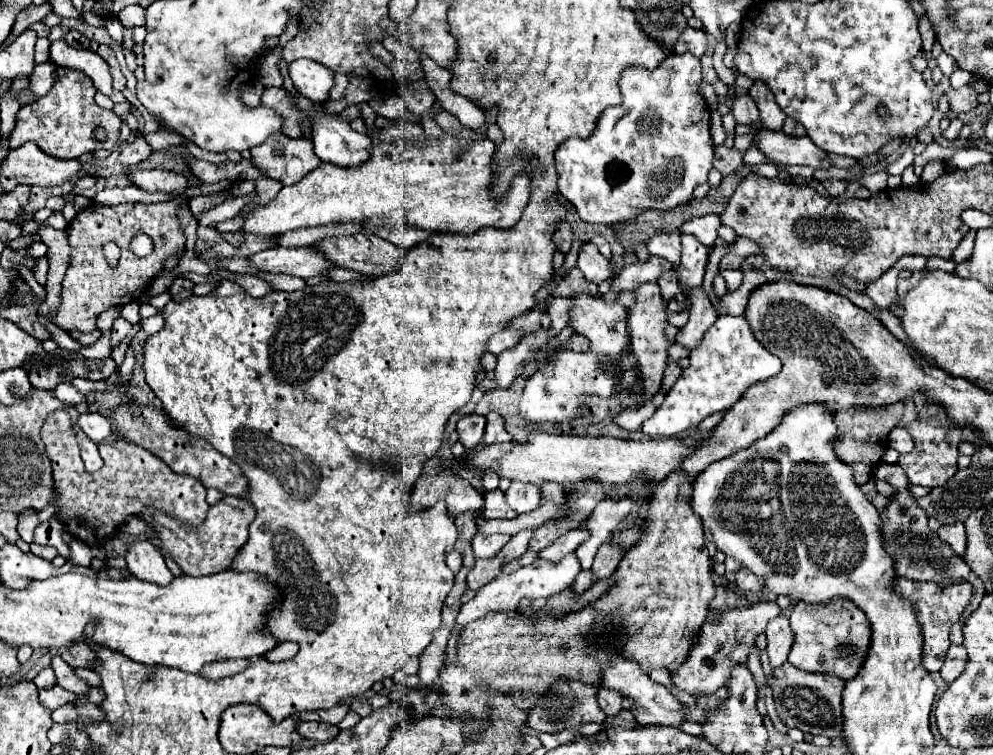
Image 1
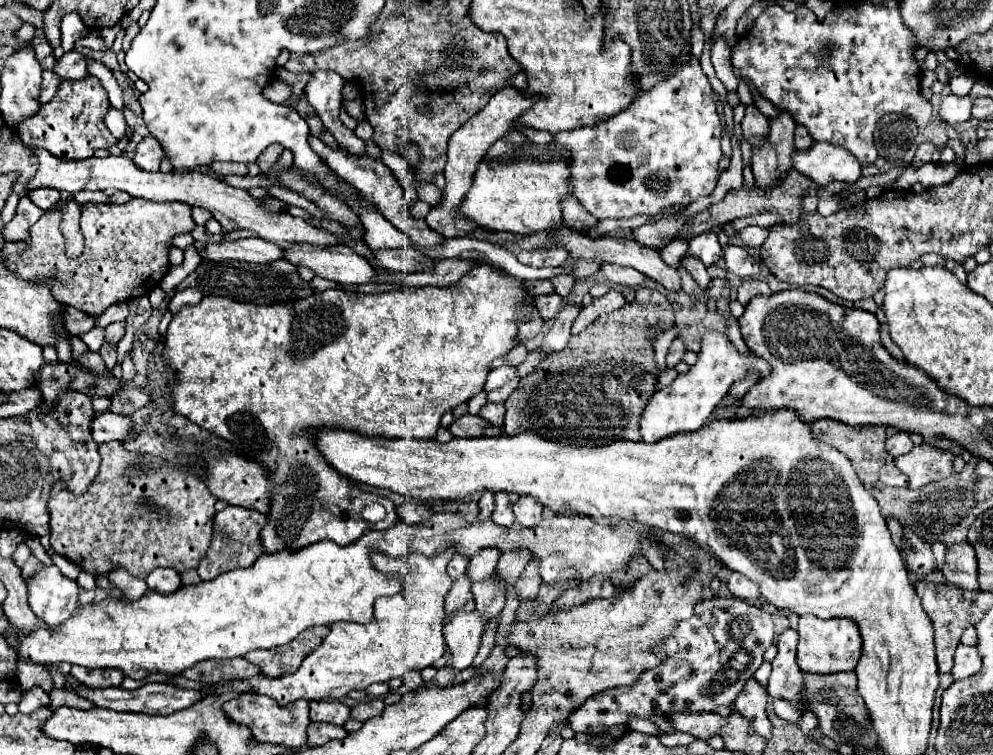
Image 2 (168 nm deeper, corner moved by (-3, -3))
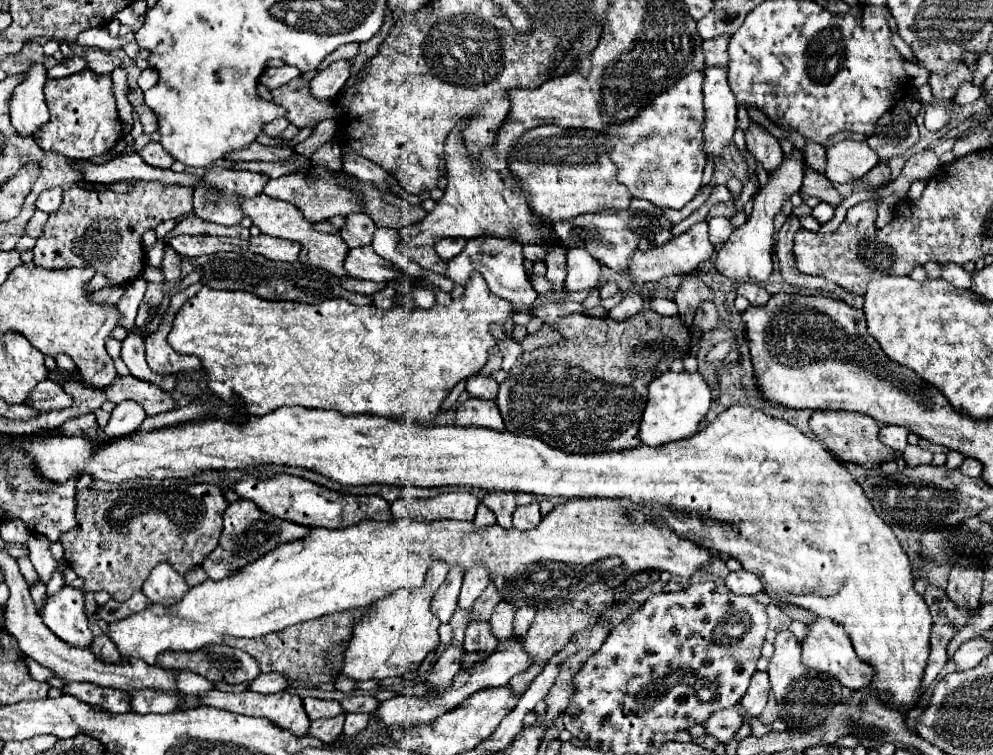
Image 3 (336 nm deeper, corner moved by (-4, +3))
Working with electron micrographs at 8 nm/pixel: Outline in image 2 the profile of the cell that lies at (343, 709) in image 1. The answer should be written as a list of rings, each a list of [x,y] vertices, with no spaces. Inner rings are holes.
[[[311,702],[311,720],[343,726],[351,716],[351,708],[341,702]]]

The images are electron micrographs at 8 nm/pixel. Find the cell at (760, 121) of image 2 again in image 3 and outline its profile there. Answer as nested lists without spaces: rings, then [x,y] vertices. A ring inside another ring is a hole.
[[[752,124],[746,132],[746,148],[768,174],[780,166],[780,160],[784,160],[780,142],[758,124]]]

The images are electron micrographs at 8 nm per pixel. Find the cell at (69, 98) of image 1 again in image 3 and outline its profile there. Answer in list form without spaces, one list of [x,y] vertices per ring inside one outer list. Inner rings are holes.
[[[84,70],[68,78],[46,80],[44,98],[50,110],[50,122],[34,134],[36,144],[44,152],[58,152],[72,160],[90,160],[112,150],[122,138],[122,122],[116,112],[108,74]]]

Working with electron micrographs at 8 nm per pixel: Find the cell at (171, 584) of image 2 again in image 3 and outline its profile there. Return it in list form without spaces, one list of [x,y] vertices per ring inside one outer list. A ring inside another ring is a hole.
[[[158,564],[144,582],[142,592],[150,602],[168,604],[168,600],[180,600],[180,596],[188,592],[188,584],[170,564]]]

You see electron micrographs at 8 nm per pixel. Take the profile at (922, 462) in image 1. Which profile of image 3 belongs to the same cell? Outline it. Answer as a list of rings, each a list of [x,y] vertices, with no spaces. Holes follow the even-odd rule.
[[[908,444],[908,448],[904,448],[904,452],[902,452],[902,458],[904,458],[906,466],[914,468],[914,466],[920,466],[920,464],[930,464],[932,462],[932,452],[928,452],[920,446],[910,446]]]

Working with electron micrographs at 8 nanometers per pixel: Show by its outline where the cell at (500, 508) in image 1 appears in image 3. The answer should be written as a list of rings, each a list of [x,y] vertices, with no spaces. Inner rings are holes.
[[[490,492],[482,496],[482,504],[496,514],[502,528],[512,528],[512,514],[516,510],[516,498],[512,492]]]

